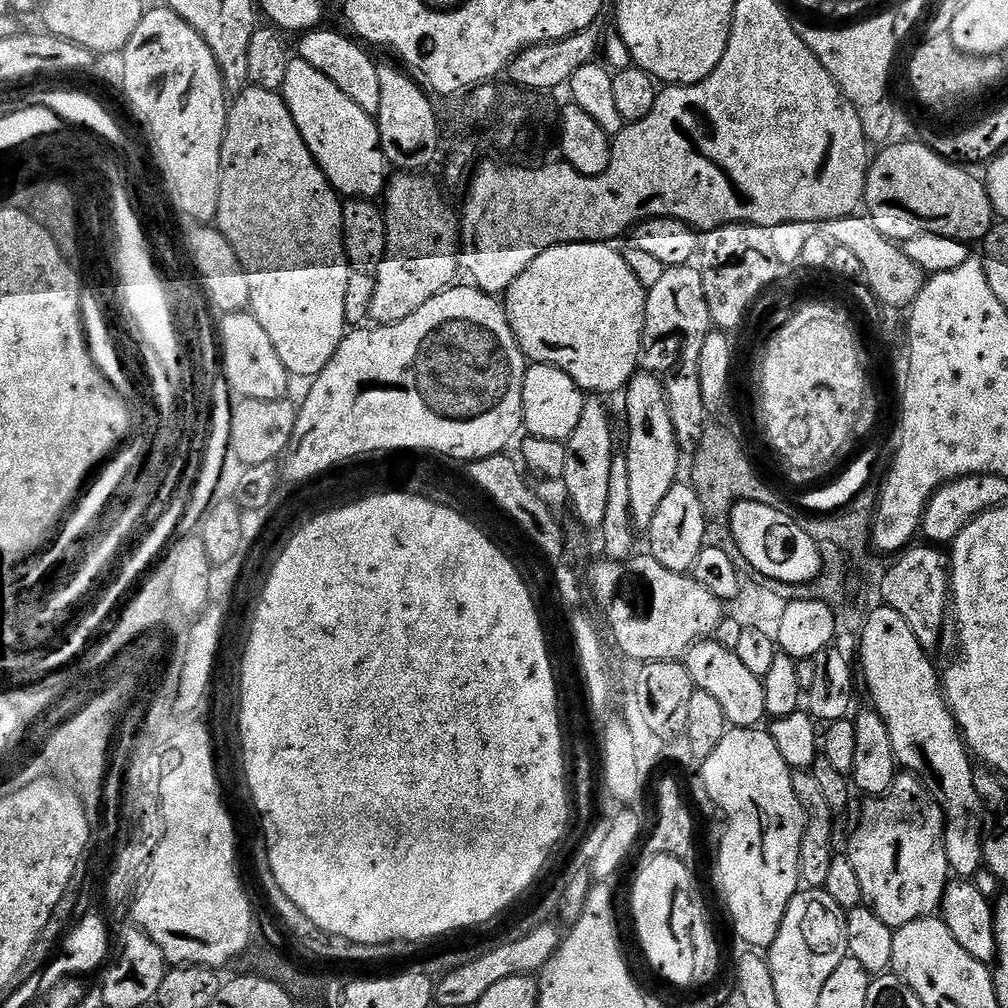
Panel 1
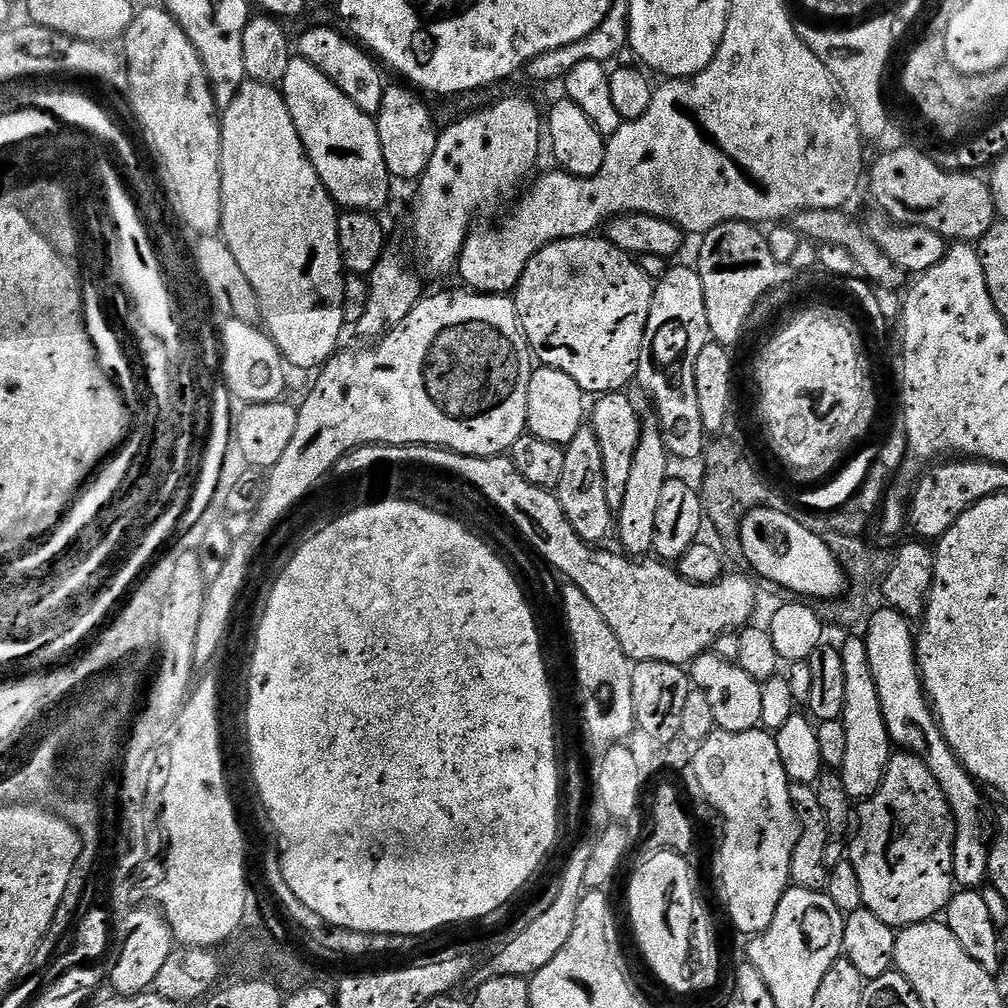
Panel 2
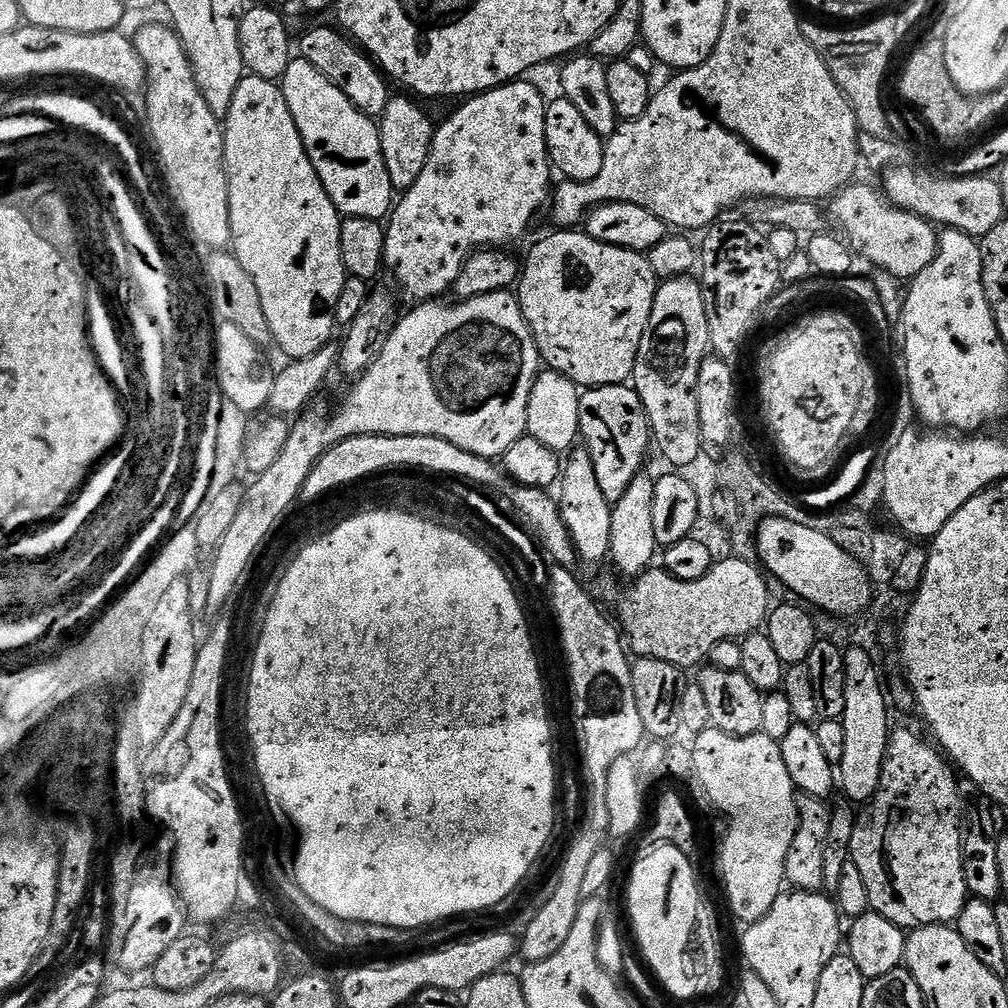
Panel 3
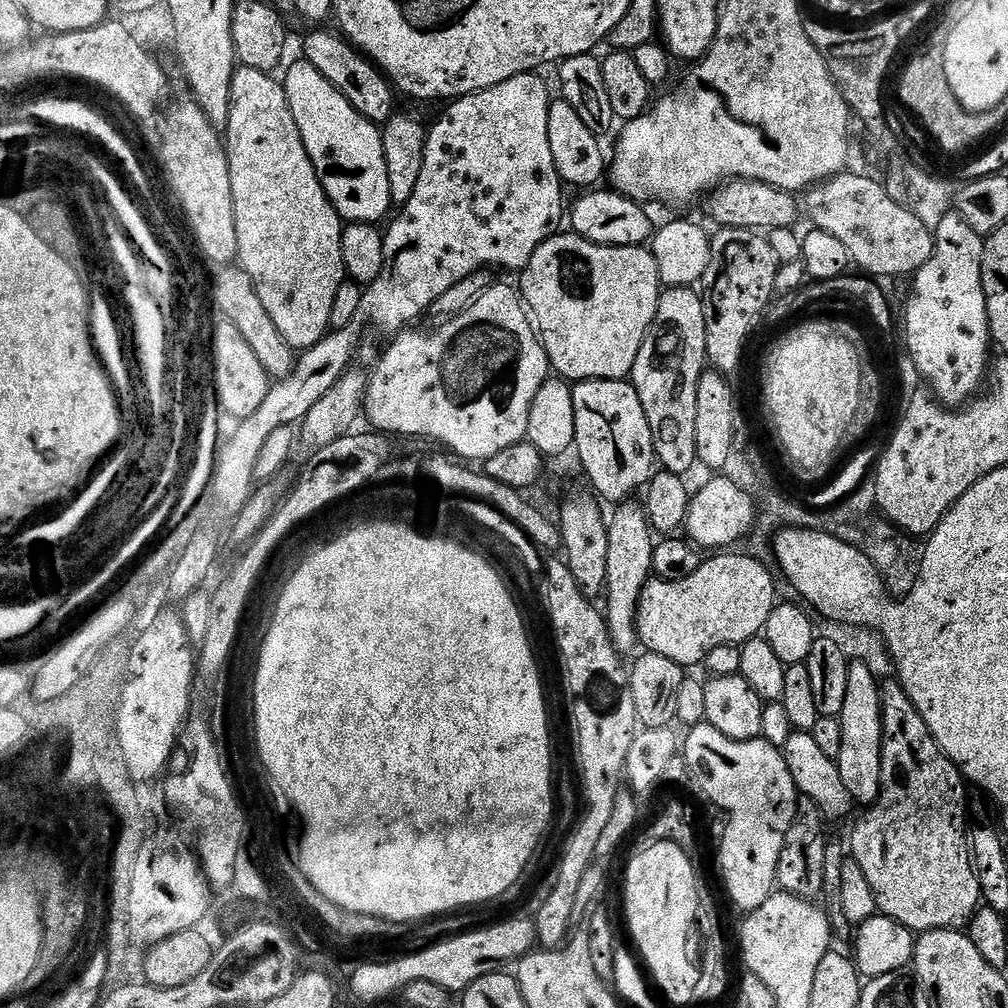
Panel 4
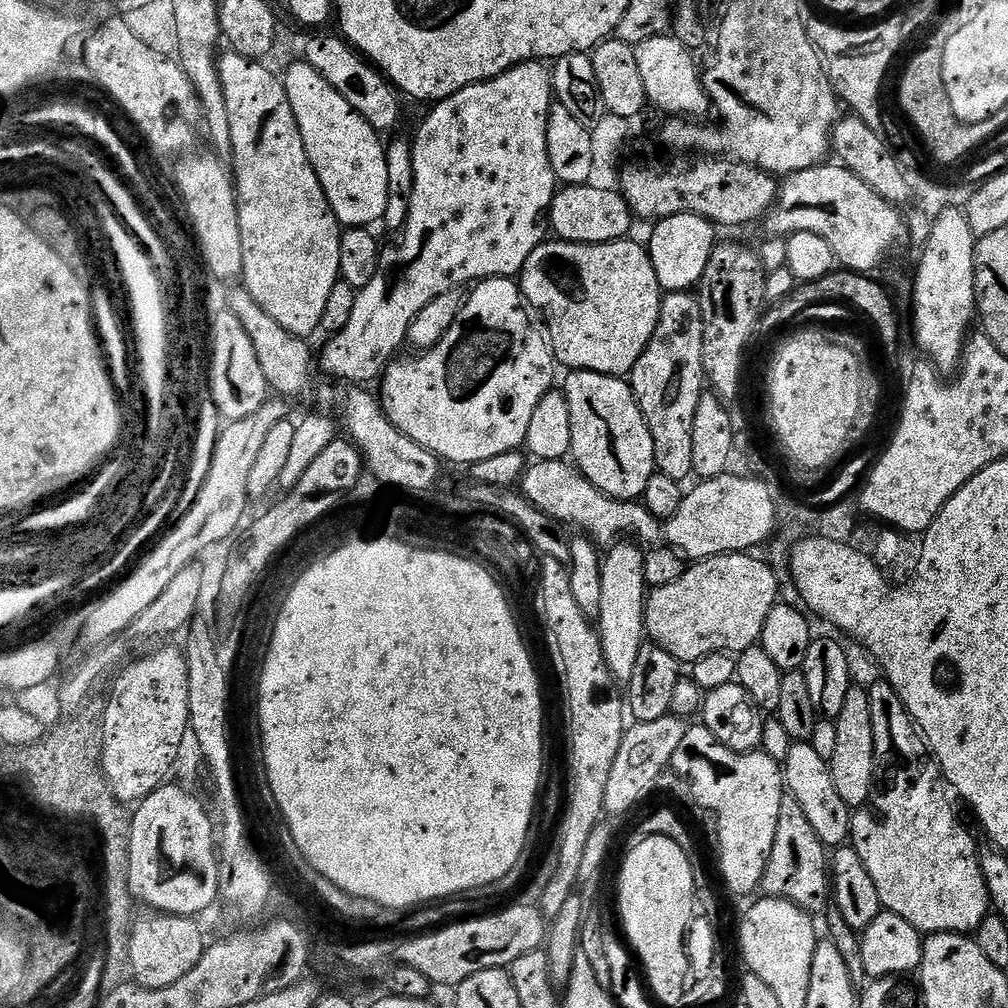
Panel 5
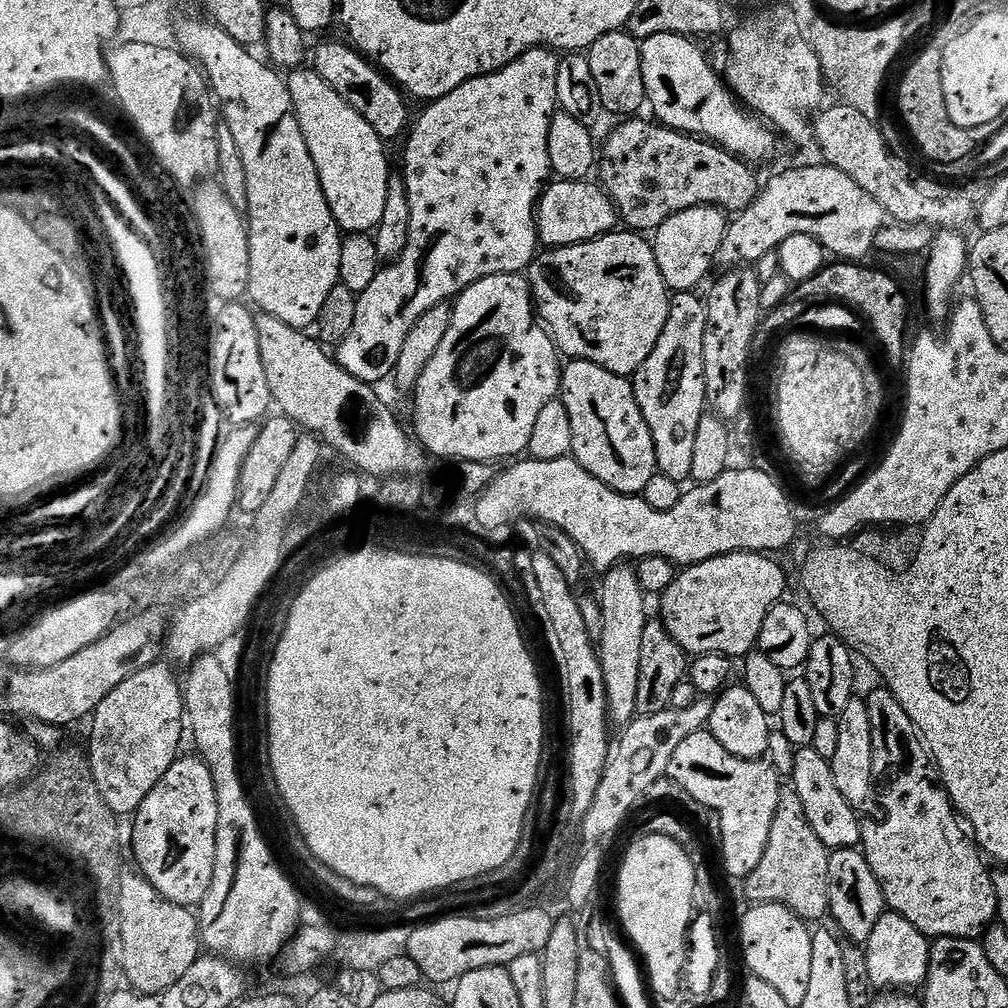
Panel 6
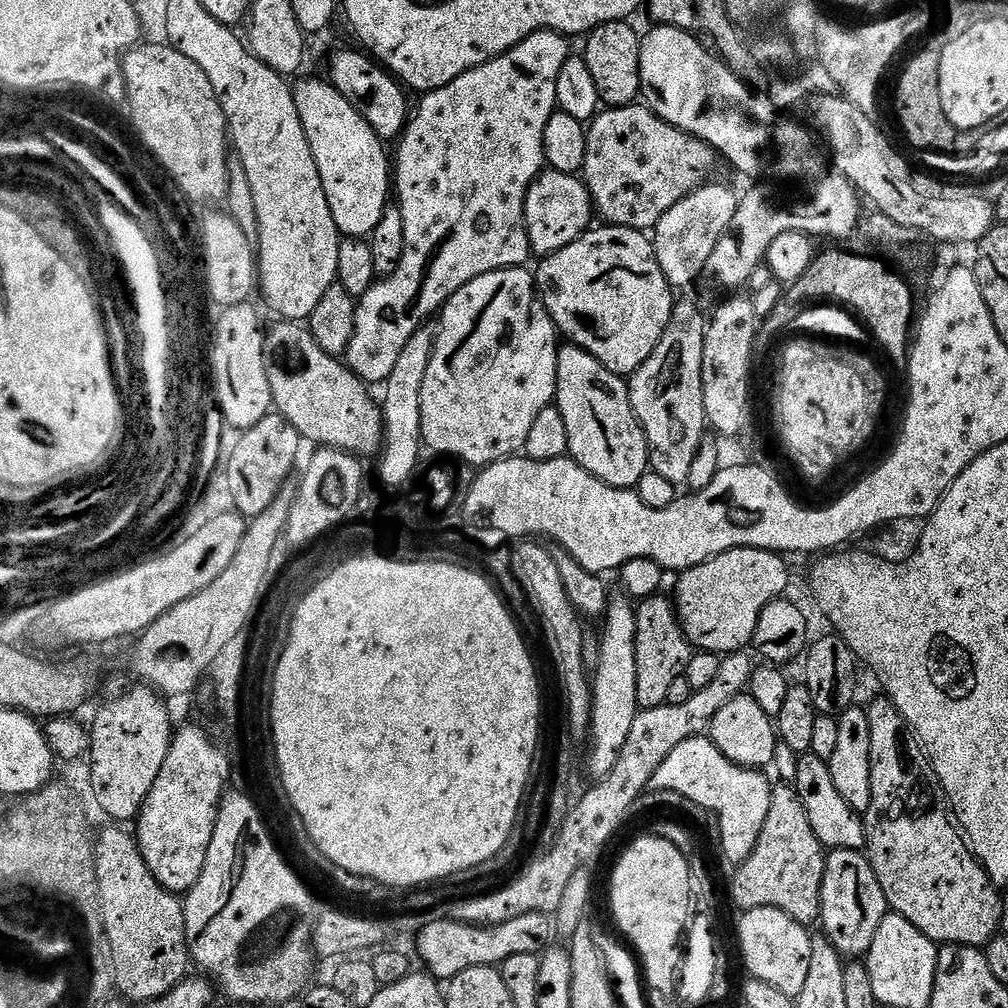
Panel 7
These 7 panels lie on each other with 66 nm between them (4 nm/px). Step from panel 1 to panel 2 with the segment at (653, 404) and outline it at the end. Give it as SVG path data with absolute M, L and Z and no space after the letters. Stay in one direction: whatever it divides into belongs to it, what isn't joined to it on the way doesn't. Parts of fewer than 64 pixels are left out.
M645 415L640 422L640 437L637 449L634 450L634 470L630 470L626 498L614 516L614 536L620 539L619 547L633 558L644 558L652 552L658 502L662 498L662 486L670 479L668 463L670 463L668 447L660 424L656 421L655 415Z

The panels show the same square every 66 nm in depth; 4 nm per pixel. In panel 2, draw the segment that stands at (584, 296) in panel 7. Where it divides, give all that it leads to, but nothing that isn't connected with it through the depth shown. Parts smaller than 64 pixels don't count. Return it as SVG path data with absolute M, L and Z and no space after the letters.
M595 235L575 236L538 250L516 283L516 313L528 347L543 367L570 374L585 394L624 392L627 384L631 385L636 378L642 338L650 318L654 281L642 270L639 259L618 250L607 238L596 239Z

